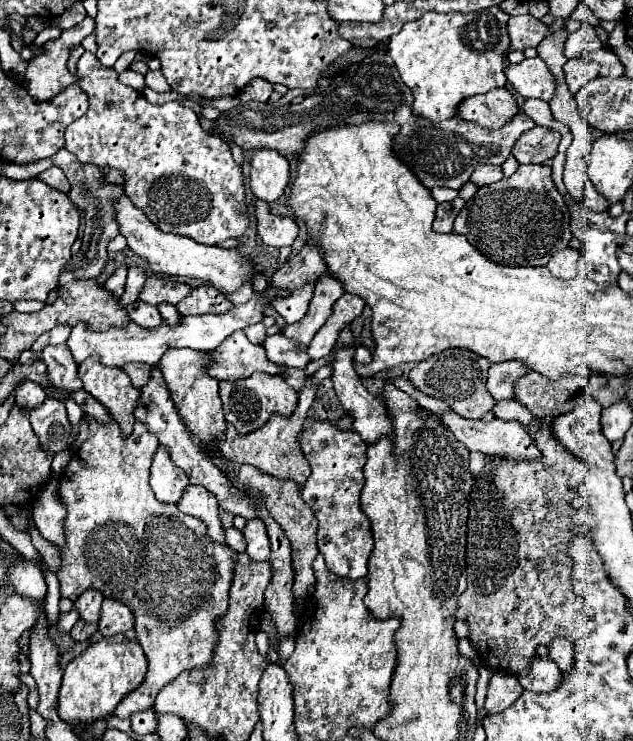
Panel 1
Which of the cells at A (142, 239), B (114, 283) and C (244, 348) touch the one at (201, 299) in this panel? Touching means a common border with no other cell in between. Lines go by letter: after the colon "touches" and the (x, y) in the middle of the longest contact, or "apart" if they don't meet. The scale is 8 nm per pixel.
A: touches (215, 287)
B: apart
C: apart

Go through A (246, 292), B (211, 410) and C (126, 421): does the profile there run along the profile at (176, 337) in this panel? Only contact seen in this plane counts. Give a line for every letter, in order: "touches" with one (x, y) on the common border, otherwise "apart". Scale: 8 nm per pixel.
A: touches (244, 302)
B: touches (182, 347)
C: touches (100, 361)

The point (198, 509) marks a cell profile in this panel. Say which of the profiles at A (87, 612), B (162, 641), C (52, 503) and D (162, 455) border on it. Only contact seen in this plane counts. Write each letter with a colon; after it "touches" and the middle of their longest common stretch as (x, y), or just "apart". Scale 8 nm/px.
A: apart
B: touches (203, 522)
C: apart
D: touches (181, 494)

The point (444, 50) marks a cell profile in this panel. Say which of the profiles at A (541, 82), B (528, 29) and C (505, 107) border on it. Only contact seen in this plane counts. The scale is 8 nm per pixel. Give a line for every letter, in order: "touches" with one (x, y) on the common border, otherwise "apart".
A: touches (504, 72)
B: touches (508, 34)
C: touches (476, 94)

